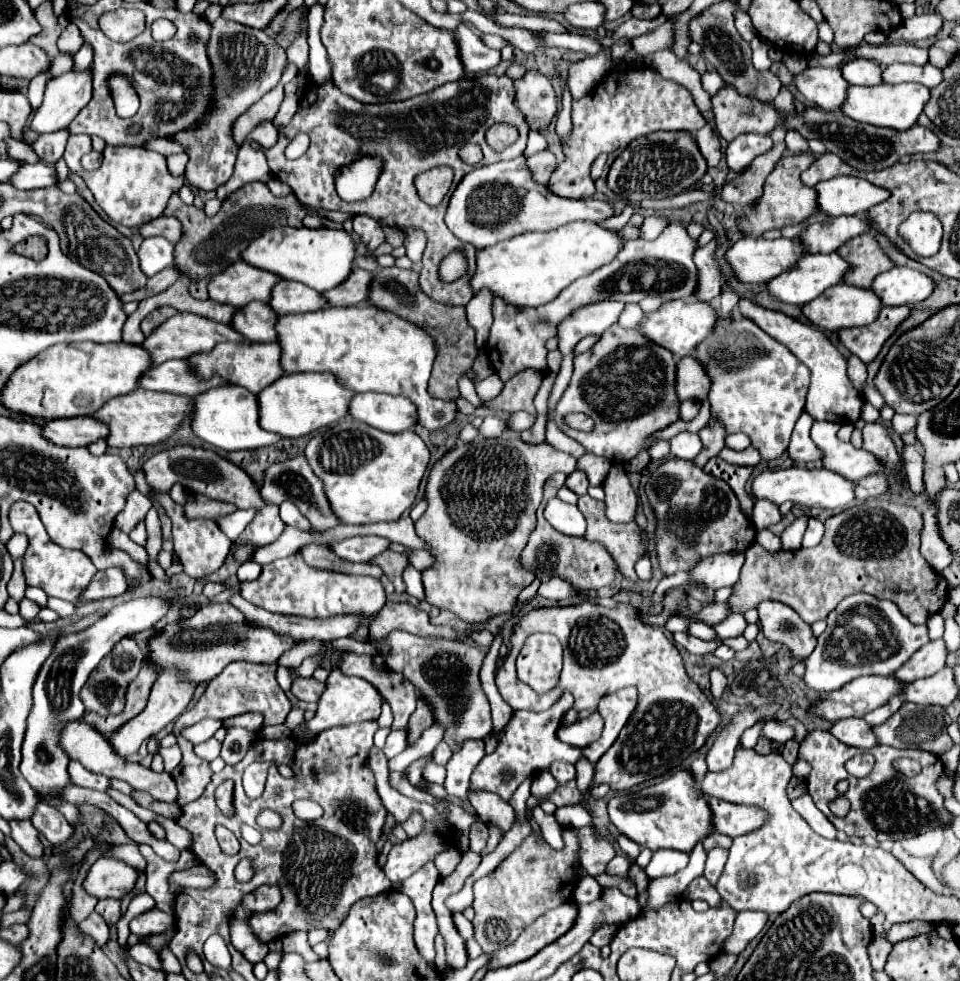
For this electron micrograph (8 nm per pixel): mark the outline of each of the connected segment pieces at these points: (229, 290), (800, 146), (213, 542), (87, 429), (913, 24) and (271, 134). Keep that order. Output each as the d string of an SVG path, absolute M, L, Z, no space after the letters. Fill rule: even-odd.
M243 261L231 263L225 271L215 275L209 283L209 299L215 303L225 303L233 307L241 307L249 301L265 301L269 299L271 287L279 281L277 275L269 271L259 271Z
M793 129L787 131L785 143L787 143L787 151L789 151L789 153L803 153L803 151L809 151L807 141L805 141L797 131L793 131Z
M165 493L157 495L157 501L165 507L167 515L173 521L175 553L181 559L181 563L185 567L185 573L199 579L199 577L205 577L205 575L211 575L213 571L217 571L225 563L225 559L229 555L229 549L231 549L231 541L225 541L221 529L217 529L213 525L213 521L209 521L209 519L187 519L183 507L177 505L175 501L171 501L171 497L165 495Z
M89 417L75 419L55 419L41 425L41 435L53 445L65 447L85 447L97 439L107 437L107 427Z
M933 13L929 15L915 15L911 19L903 19L901 21L901 29L895 27L889 37L893 41L919 41L919 39L927 39L931 35L935 35L939 29L941 29L941 23L943 23L943 17L937 19ZM903 23L905 23L905 29L903 29Z
M261 121L245 139L247 143L259 143L261 147L273 147L277 143L277 131L273 131L271 121Z

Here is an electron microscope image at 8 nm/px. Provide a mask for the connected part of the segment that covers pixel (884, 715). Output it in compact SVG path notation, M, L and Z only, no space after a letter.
M893 695L885 705L881 705L881 707L877 707L877 709L873 709L867 717L863 717L871 727L873 725L879 725L879 723L883 723L883 721L887 721L895 711L897 711L897 707L901 705L903 701L901 701L901 697L897 697L897 695Z

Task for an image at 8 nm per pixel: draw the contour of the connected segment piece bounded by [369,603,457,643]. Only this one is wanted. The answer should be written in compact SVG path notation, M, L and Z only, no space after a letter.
M387 603L371 623L369 637L373 643L383 641L393 629L403 629L413 635L439 635L439 637L457 637L449 627L433 627L429 615L409 603Z

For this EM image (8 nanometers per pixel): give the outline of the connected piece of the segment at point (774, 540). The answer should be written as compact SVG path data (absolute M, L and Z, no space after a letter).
M763 529L757 533L757 539L755 539L759 545L763 545L767 551L779 551L781 549L781 541L777 535L773 535L769 529Z

